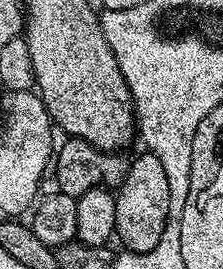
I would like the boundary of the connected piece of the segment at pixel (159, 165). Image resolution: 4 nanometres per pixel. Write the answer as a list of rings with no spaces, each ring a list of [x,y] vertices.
[[[151,151],[142,153],[142,156],[134,155],[130,159],[127,178],[123,178],[115,192],[115,236],[118,241],[121,239],[120,247],[126,252],[146,252],[159,246],[171,206],[171,190],[167,190],[167,173],[163,170],[163,162],[159,162]]]

